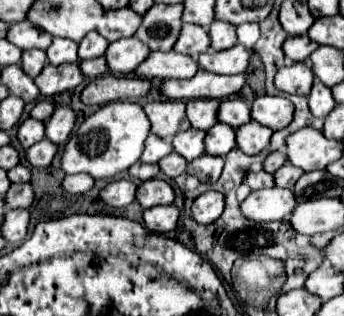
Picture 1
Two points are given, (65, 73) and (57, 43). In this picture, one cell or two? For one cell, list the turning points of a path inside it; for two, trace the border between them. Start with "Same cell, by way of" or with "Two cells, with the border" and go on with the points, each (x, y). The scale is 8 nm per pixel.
Two cells, with the border (47, 63), (52, 64), (52, 66), (60, 66), (60, 64), (74, 63), (79, 61)

